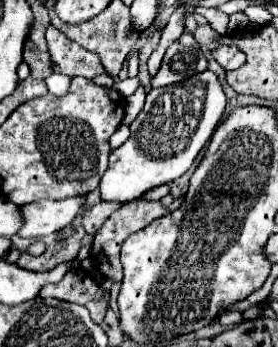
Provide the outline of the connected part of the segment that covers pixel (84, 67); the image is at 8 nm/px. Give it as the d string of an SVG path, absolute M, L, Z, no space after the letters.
M48 26L46 42L48 42L52 70L56 74L94 78L94 76L106 72L98 54L84 50L80 44L66 38L66 34L62 34L54 26Z

